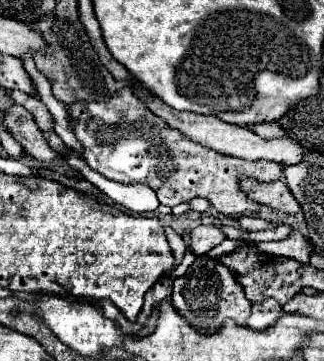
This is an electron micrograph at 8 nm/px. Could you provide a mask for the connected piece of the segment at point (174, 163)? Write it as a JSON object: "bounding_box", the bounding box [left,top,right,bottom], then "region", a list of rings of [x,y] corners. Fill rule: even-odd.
{"bounding_box":[70,87,282,217],"region":[[[130,87],[118,89],[108,101],[100,101],[100,103],[92,101],[92,103],[84,103],[84,105],[76,103],[70,107],[70,117],[76,123],[74,135],[84,145],[84,157],[86,157],[86,163],[90,165],[90,169],[98,171],[100,175],[104,175],[110,181],[148,185],[158,195],[158,201],[162,205],[174,207],[182,201],[190,201],[194,197],[204,197],[222,215],[236,215],[236,217],[254,215],[260,209],[260,205],[254,203],[250,197],[246,197],[246,193],[238,187],[238,175],[252,175],[252,177],[268,181],[268,183],[274,179],[280,179],[280,175],[282,175],[282,167],[278,167],[274,163],[246,161],[246,159],[222,155],[202,143],[188,139],[186,135],[182,135],[180,131],[176,131],[168,123],[164,123],[160,117],[150,113],[146,103],[142,103],[142,99],[138,99]]]}

